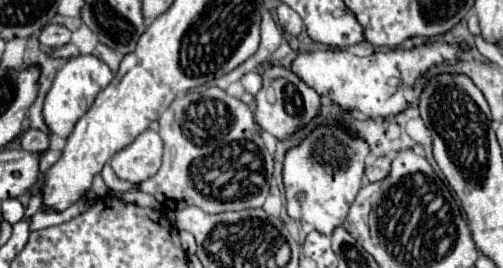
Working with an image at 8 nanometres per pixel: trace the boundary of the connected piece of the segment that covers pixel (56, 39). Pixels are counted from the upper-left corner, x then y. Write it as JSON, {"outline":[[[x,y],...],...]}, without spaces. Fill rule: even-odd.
{"outline":[[[47,25],[45,29],[41,29],[39,35],[39,43],[47,49],[59,49],[63,45],[67,45],[71,41],[71,31],[63,25]]]}

